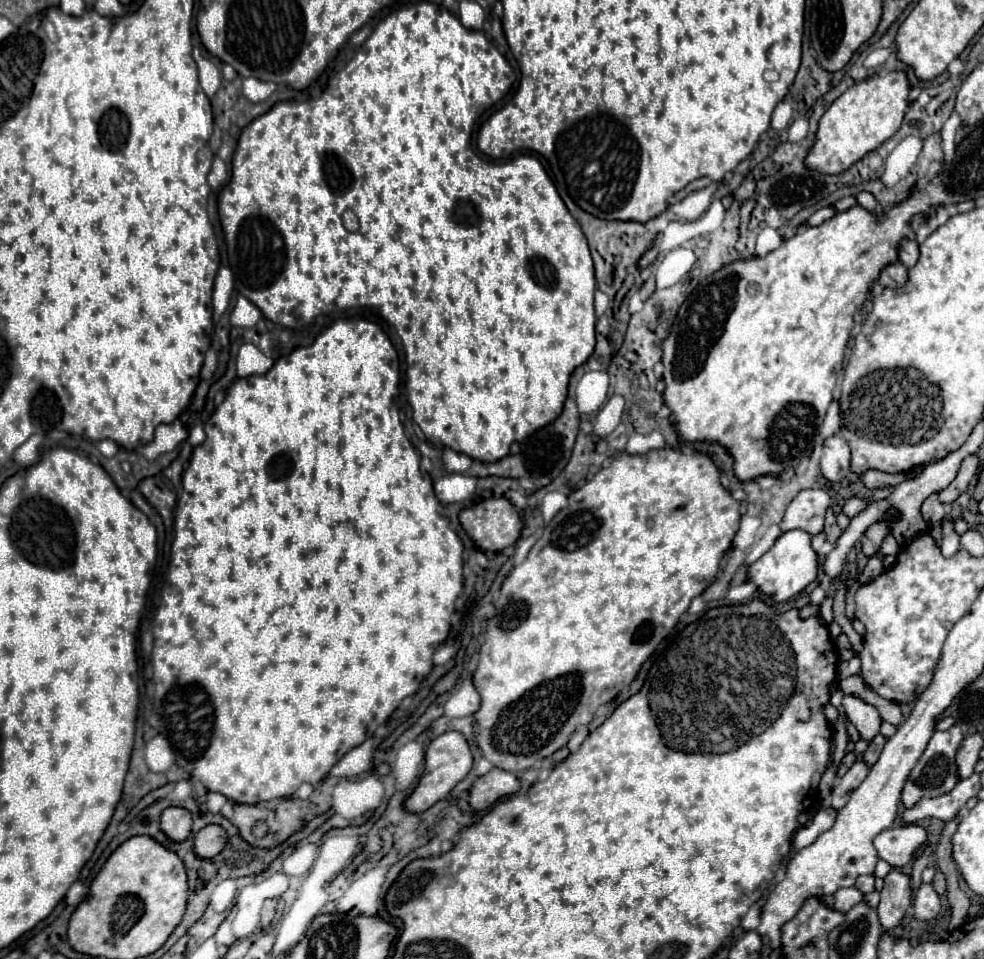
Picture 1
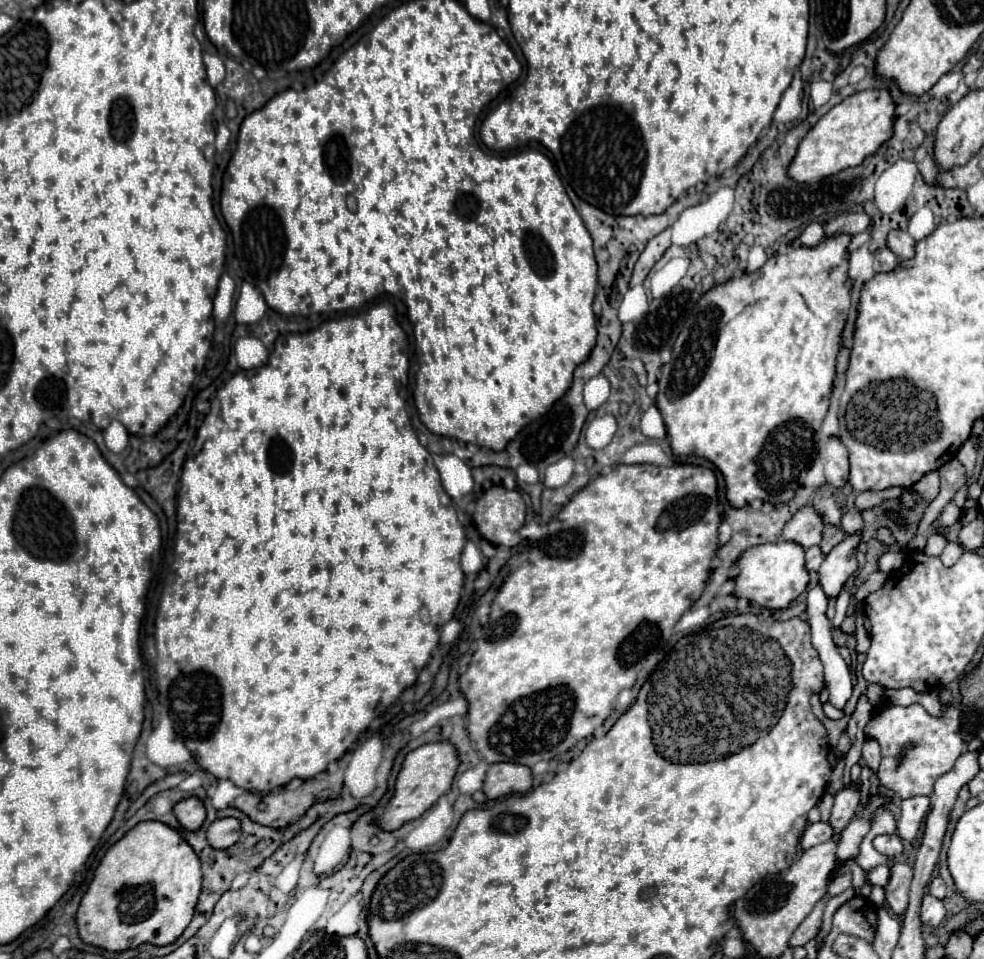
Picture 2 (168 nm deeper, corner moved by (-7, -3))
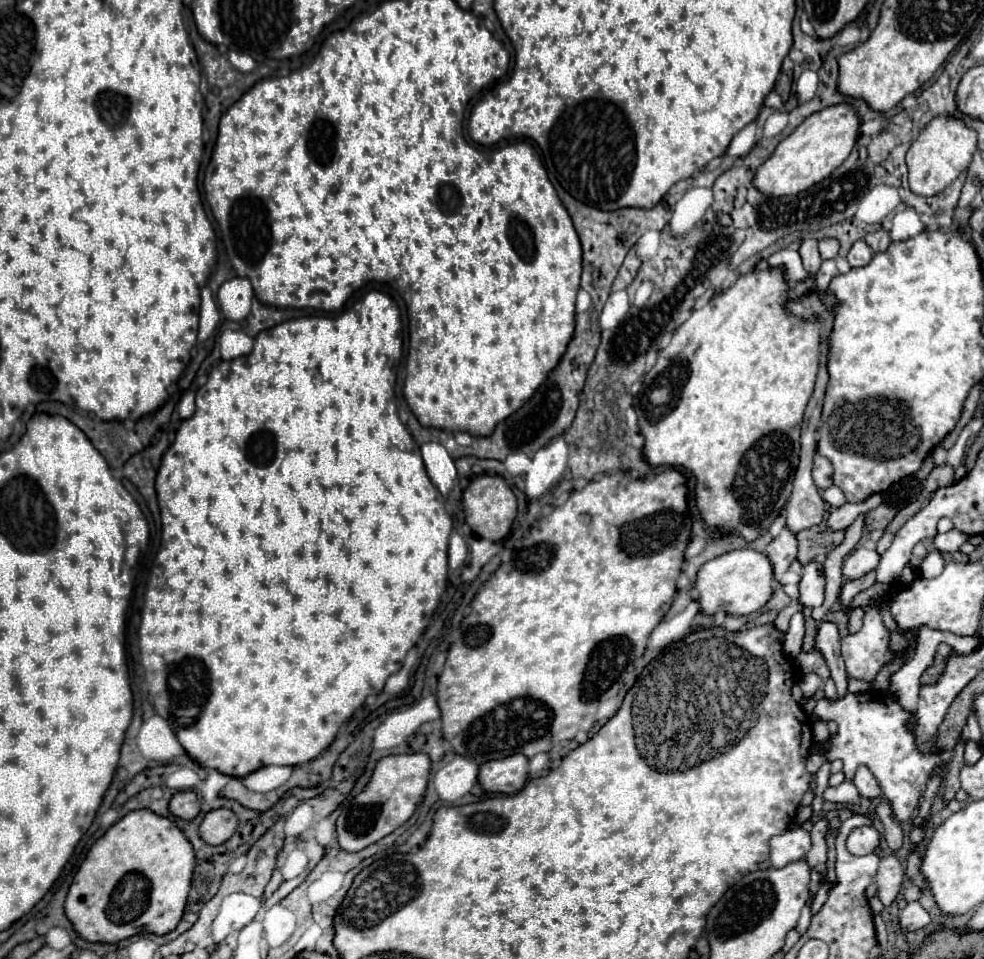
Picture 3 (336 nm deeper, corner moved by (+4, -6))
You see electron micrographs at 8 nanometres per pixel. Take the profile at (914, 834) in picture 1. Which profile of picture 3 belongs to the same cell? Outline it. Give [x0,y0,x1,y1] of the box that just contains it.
[846,825,880,855]

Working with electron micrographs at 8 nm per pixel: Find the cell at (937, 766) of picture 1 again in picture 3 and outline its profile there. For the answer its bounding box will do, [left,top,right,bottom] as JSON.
[812,691,942,823]

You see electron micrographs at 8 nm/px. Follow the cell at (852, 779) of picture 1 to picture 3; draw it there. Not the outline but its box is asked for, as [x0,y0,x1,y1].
[806,813,828,875]

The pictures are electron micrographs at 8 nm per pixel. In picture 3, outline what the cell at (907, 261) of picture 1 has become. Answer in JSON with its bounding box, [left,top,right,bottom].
[864,231,890,251]

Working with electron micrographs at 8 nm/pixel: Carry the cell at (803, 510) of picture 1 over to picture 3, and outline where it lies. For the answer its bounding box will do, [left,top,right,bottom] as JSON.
[766,527,798,581]

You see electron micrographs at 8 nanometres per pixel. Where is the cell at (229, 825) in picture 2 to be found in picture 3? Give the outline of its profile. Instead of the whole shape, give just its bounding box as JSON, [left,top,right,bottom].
[200,807,238,845]

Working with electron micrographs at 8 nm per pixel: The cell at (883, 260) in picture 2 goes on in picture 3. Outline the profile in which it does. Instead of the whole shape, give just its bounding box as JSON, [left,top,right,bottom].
[846,241,872,267]

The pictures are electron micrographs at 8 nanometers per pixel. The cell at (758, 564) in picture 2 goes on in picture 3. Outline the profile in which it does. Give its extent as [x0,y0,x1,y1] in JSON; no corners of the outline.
[694,549,774,615]

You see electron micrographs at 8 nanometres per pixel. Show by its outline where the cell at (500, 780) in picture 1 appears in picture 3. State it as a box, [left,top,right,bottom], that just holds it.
[478,753,528,793]

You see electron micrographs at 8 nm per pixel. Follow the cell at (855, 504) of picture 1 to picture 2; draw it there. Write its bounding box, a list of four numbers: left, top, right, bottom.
[841,510,863,534]

